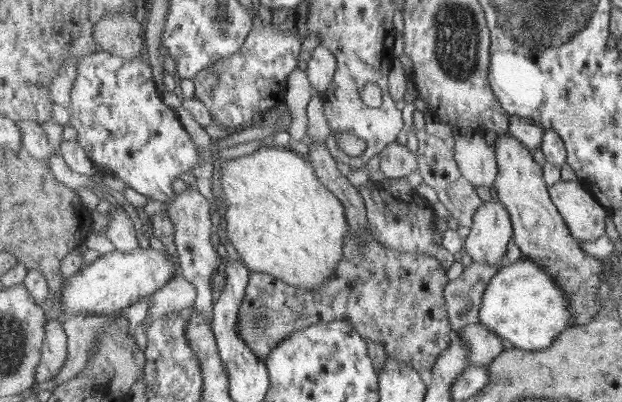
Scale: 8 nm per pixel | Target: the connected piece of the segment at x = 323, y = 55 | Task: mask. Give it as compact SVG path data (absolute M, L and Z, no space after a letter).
M318 45L311 53L308 61L308 77L312 82L313 90L318 90L318 95L324 97L328 86L334 80L337 69L337 57L328 46Z

